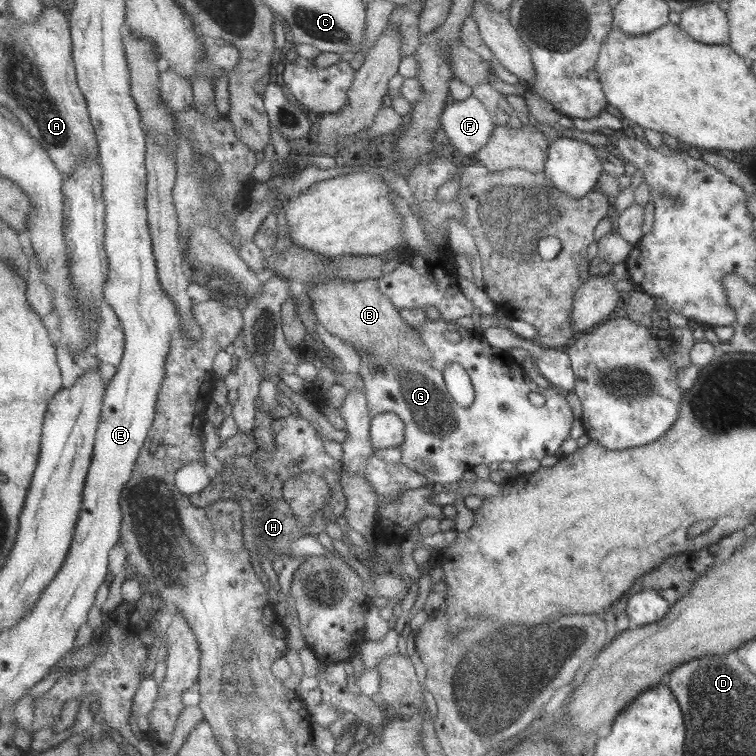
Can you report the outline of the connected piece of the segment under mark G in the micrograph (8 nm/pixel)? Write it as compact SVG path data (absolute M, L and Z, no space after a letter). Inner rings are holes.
M441 317L436 320L425 319L421 325L415 325L415 330L420 332L420 338L425 346L432 351L430 361L418 361L409 356L405 351L397 351L389 360L388 365L382 369L376 369L376 362L367 354L361 353L360 376L364 382L369 409L372 418L383 413L395 413L399 415L406 424L407 438L402 442L403 453L402 462L409 468L425 475L431 483L449 484L450 482L460 482L465 470L472 470L477 464L491 464L491 462L511 462L516 464L521 460L539 460L554 452L569 434L573 414L565 400L565 393L553 388L543 389L537 387L520 364L517 364L504 350L491 347L483 338L482 332L477 332L473 328L465 329L454 321L446 321ZM445 330L455 330L459 334L459 342L451 343L443 337ZM456 362L460 364L470 376L475 398L473 402L463 408L453 401L447 392L442 370L446 364ZM529 392L540 393L545 402L543 406L533 406L527 398ZM423 462L432 462L434 469L430 469Z

